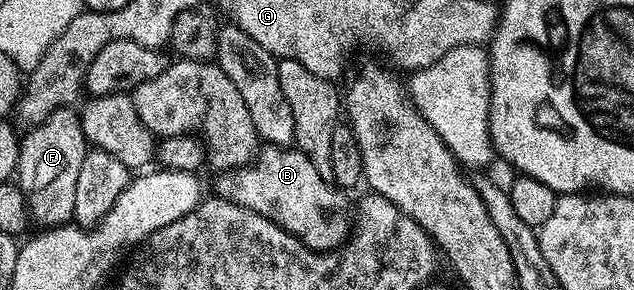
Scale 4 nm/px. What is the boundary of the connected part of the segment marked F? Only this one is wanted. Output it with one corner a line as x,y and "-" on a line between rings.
73,106
56,109
56,113
40,121
40,125
29,128
25,134
18,145
16,182
26,198
30,218
46,229
69,224
74,218
80,165
84,165
88,150
78,111

